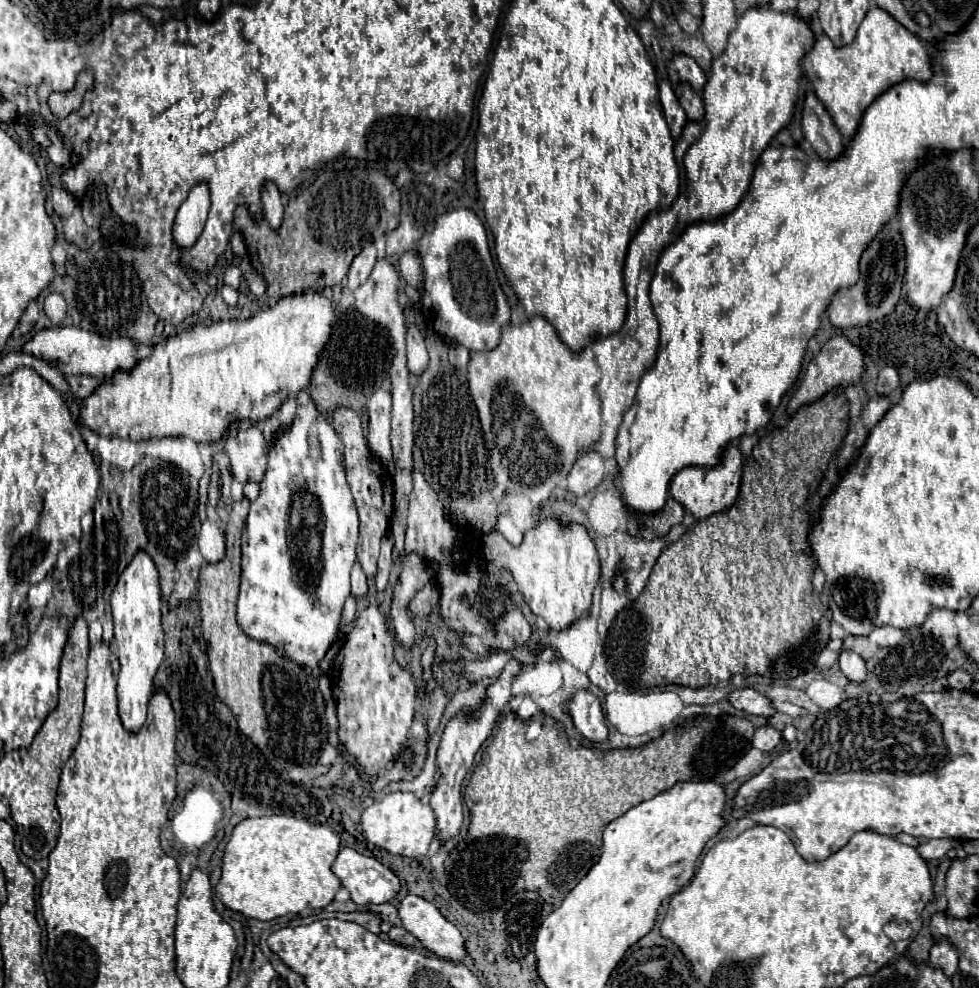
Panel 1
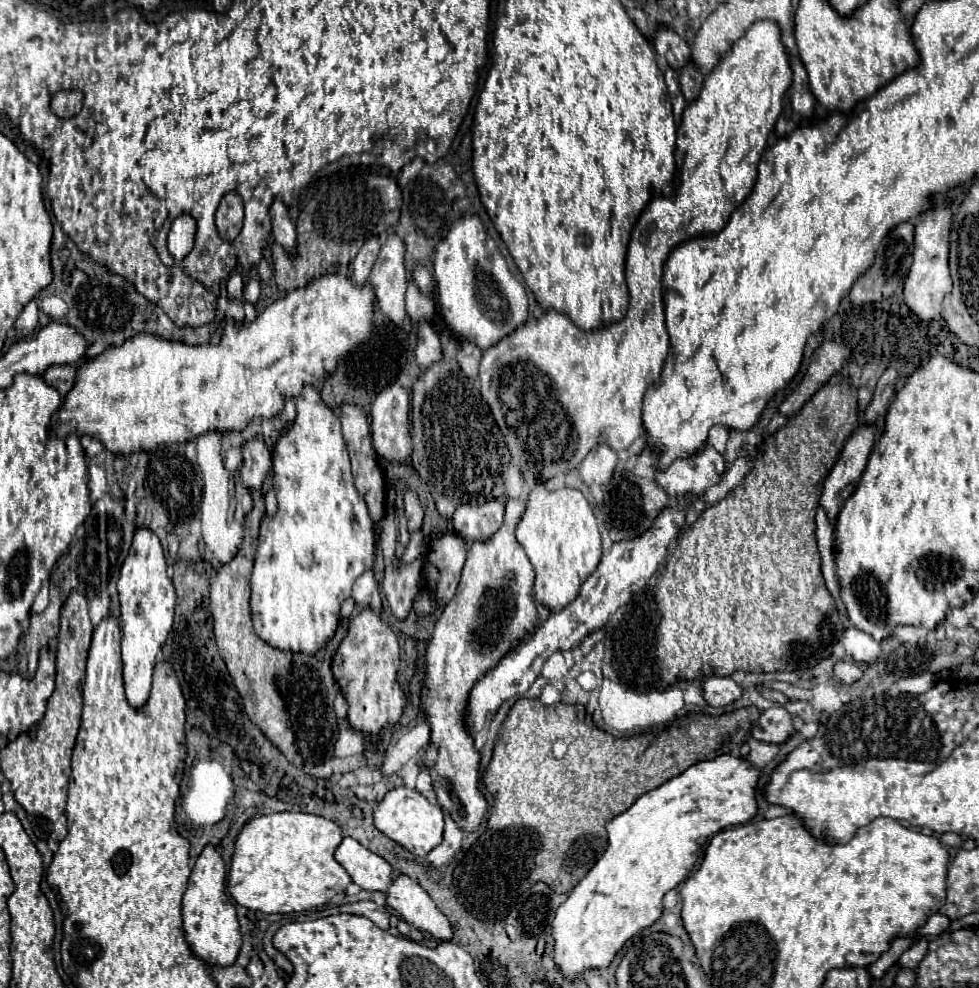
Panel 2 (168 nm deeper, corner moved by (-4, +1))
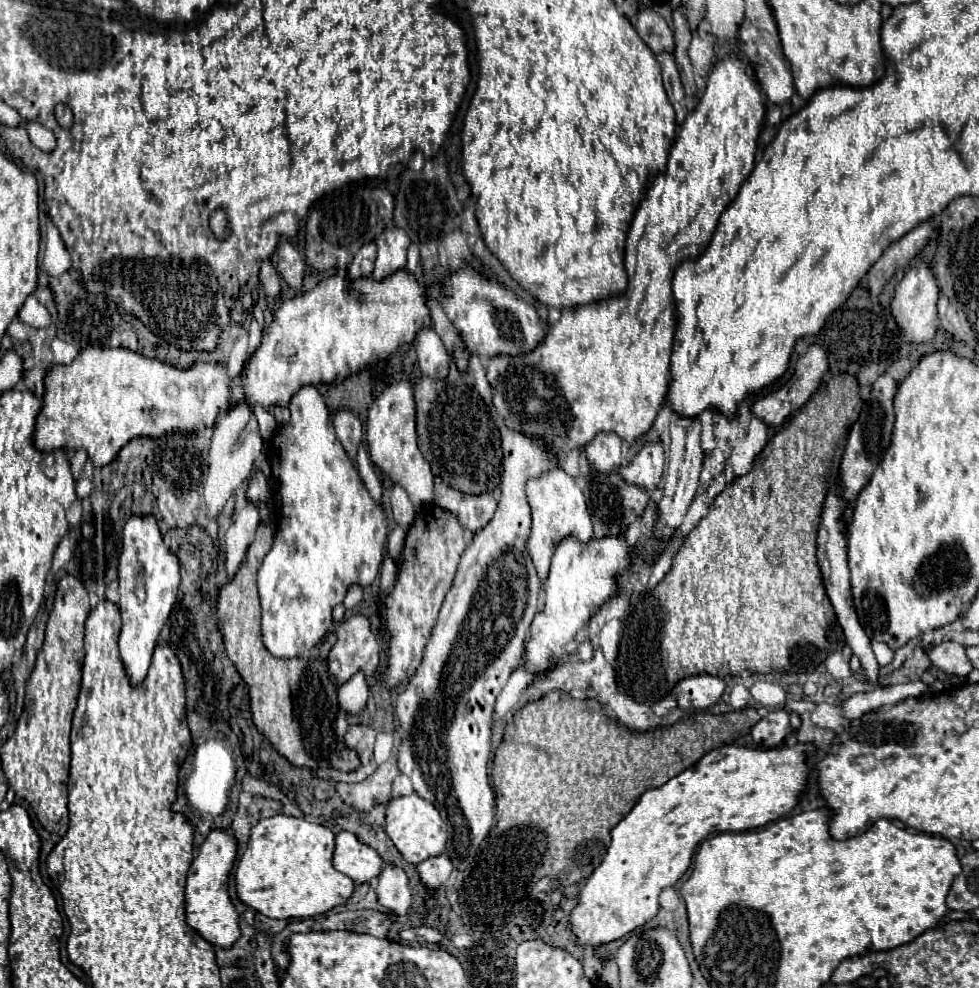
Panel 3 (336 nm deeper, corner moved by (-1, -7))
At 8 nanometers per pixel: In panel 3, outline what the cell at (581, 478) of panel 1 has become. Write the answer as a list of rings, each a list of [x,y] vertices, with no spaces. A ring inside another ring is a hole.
[[[616,433],[596,435],[592,443],[586,445],[586,453],[592,469],[598,473],[608,473],[616,469],[622,463],[620,447],[622,447],[622,439]]]

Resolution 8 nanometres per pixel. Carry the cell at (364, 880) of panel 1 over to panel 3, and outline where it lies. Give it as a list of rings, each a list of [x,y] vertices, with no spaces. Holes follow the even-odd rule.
[[[340,831],[336,835],[336,849],[334,849],[334,867],[348,875],[358,883],[370,883],[382,871],[384,861],[380,855],[368,847],[366,843],[358,841],[358,837],[350,831]]]

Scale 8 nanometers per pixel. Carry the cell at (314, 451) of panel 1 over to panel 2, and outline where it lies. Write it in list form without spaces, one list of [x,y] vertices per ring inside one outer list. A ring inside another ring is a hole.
[[[305,387],[303,393],[295,399],[297,403],[297,419],[293,423],[293,427],[289,431],[285,431],[279,441],[273,447],[273,487],[277,493],[277,513],[273,517],[265,515],[261,519],[261,531],[259,531],[259,539],[257,539],[257,553],[255,553],[255,567],[253,567],[253,575],[251,575],[251,619],[253,619],[253,629],[255,633],[269,643],[271,647],[283,649],[283,651],[293,651],[293,653],[307,653],[307,655],[315,655],[319,649],[323,649],[327,645],[327,641],[335,635],[335,629],[339,625],[339,607],[341,603],[351,595],[351,587],[353,581],[365,571],[373,567],[373,523],[371,517],[367,513],[367,505],[363,501],[363,497],[355,491],[353,487],[353,477],[351,477],[351,465],[349,465],[349,455],[347,455],[347,447],[341,435],[341,423],[335,417],[335,413],[321,401],[319,393],[313,387]]]

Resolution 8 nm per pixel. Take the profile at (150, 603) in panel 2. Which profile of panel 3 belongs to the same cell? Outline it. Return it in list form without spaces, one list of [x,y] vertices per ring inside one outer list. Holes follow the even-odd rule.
[[[132,515],[124,525],[122,535],[122,555],[118,567],[120,579],[120,613],[122,613],[122,631],[120,631],[120,655],[126,665],[126,673],[132,685],[138,685],[150,667],[152,653],[158,641],[158,635],[176,603],[178,585],[180,585],[180,563],[178,555],[172,553],[158,529],[154,515]]]

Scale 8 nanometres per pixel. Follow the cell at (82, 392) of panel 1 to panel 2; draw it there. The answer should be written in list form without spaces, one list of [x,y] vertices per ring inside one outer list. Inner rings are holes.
[[[63,365],[63,367],[49,367],[43,375],[43,379],[59,391],[61,397],[65,397],[73,385],[75,385],[75,375],[77,375],[77,367],[75,365]]]

